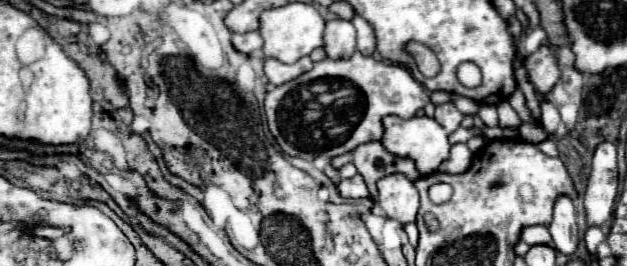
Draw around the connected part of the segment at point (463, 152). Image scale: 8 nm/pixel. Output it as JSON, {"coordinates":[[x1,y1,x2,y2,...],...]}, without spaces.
{"coordinates":[[458,143,458,145,452,147,452,159,450,159,450,161,444,161,438,171,440,171,440,173,452,173,452,175,456,175,456,173,466,173,466,171,470,169,470,163,472,163,472,153,470,153,470,149,468,149,466,145]]}

